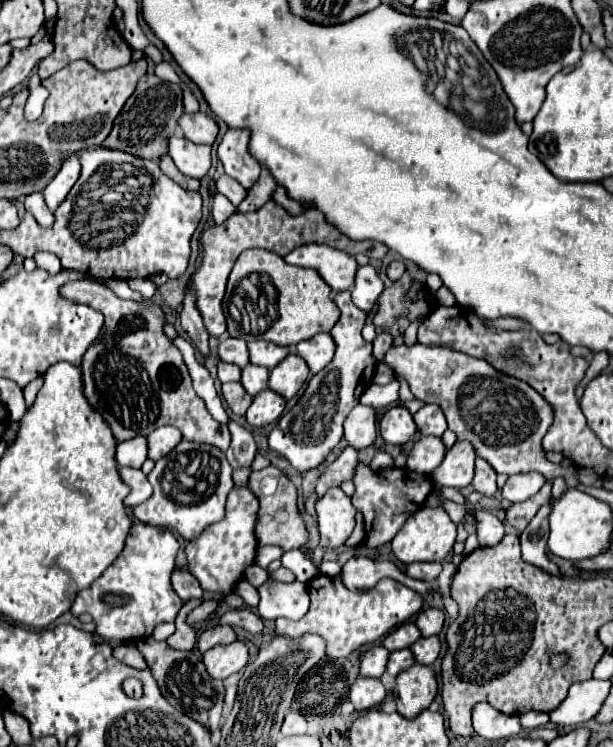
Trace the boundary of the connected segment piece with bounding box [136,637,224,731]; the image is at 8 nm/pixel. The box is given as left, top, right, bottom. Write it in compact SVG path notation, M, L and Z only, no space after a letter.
M152 637L136 641L138 651L144 655L148 669L152 671L160 693L172 707L180 709L184 715L190 719L196 719L200 725L208 727L210 731L218 729L220 723L220 713L222 713L222 703L224 703L224 687L222 681L212 679L202 663L202 653L198 649L192 651L178 651L166 645L166 641L154 641Z

